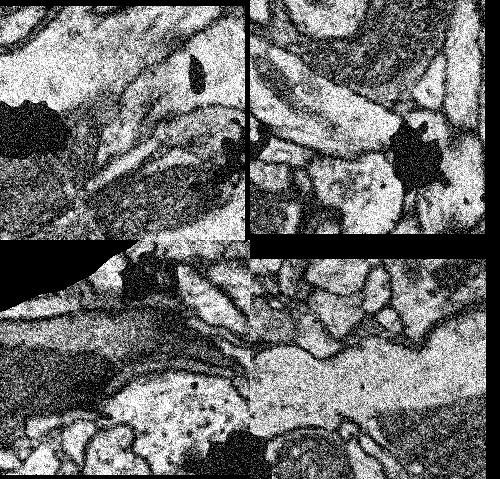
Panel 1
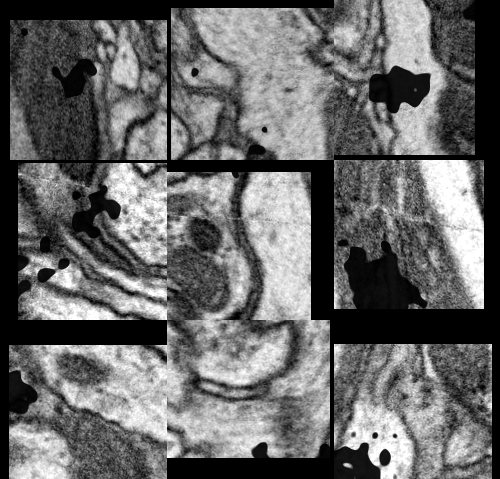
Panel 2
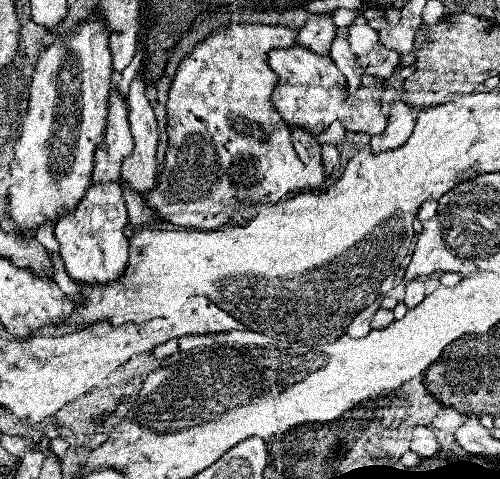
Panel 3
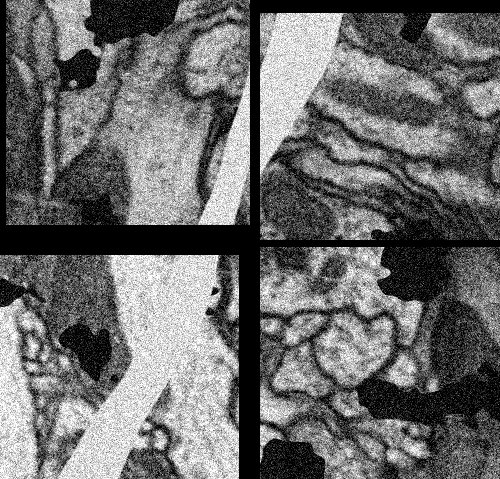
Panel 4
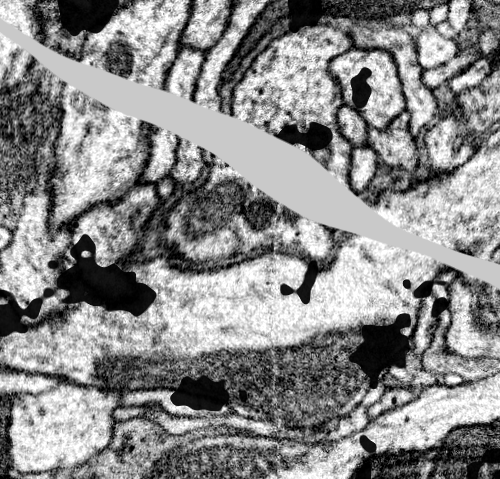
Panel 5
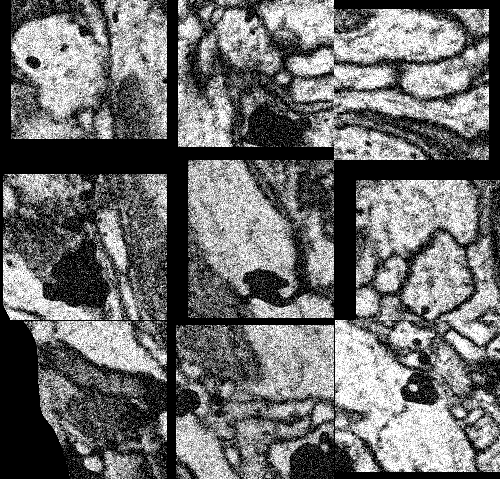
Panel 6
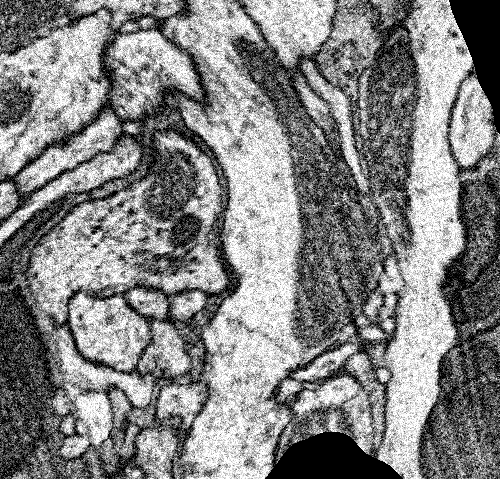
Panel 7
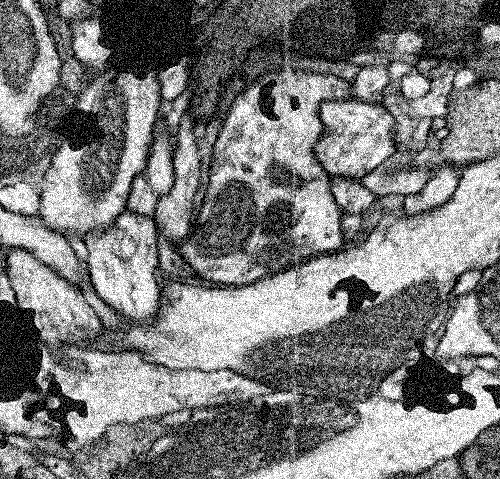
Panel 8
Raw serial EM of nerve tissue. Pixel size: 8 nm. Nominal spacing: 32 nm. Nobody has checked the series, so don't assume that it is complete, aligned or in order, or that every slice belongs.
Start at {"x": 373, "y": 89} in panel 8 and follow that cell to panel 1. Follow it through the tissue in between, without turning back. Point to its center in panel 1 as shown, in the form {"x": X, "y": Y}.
{"x": 74, "y": 438}

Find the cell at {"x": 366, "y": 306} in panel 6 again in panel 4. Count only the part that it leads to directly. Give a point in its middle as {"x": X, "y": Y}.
{"x": 272, "y": 327}

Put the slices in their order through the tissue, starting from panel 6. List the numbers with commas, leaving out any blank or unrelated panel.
6, 5, 7, 2, 1, 4, 3, 8

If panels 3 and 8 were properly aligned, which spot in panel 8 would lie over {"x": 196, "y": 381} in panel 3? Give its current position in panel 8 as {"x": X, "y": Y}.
{"x": 204, "y": 447}

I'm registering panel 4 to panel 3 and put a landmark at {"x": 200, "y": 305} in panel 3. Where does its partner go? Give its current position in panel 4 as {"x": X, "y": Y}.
{"x": 85, "y": 140}

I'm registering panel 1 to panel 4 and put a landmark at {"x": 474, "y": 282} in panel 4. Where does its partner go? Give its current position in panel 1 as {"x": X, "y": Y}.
{"x": 122, "y": 338}

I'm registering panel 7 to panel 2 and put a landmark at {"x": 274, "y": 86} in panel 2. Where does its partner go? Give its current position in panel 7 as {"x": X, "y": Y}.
{"x": 242, "y": 368}

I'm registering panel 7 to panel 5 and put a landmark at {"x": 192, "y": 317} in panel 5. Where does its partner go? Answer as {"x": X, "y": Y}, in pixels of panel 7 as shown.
{"x": 253, "y": 152}

